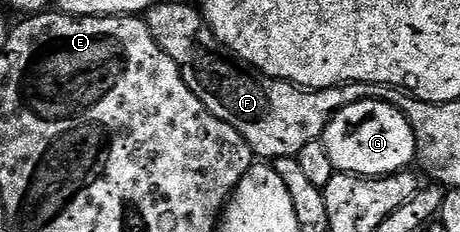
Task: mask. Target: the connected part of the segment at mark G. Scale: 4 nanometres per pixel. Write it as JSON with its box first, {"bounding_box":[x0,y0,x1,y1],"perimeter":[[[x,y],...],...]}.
{"bounding_box":[323,100,417,178],"perimeter":[[[360,100],[336,112],[325,128],[323,139],[334,170],[362,178],[404,172],[417,154],[415,134],[405,115],[388,102],[378,100]]]}

